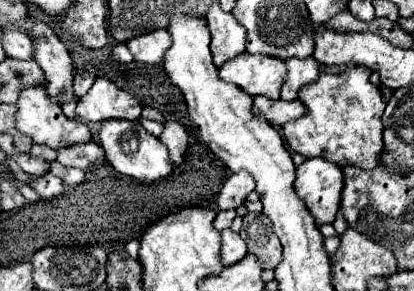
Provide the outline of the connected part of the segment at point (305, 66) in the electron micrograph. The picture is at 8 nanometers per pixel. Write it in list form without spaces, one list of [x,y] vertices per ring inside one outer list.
[[[313,57],[287,59],[287,81],[281,91],[281,99],[299,99],[299,89],[319,79],[319,63]]]

